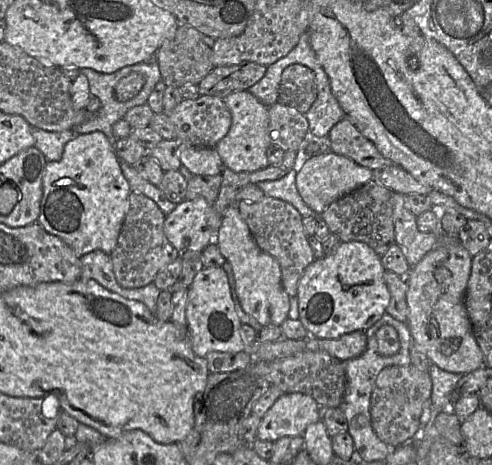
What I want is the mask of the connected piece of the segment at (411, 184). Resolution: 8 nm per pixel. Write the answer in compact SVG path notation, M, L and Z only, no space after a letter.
M389 165L383 168L372 170L372 180L379 185L383 185L393 192L403 195L420 194L428 195L433 191L416 180L410 173L398 165Z

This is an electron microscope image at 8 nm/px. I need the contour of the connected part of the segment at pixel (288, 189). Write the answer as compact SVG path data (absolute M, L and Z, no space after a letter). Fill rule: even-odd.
M292 169L278 180L266 180L257 183L265 196L277 198L292 204L303 217L311 216L317 221L323 220L321 215L312 210L302 199L296 185L296 177L300 172Z

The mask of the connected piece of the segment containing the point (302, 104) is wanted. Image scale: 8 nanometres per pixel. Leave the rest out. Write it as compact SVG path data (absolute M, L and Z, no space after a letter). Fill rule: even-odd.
M291 64L281 75L278 103L306 114L317 99L318 90L314 72L302 64Z

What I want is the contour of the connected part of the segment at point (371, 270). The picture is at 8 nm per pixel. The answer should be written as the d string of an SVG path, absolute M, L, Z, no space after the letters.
M359 241L341 242L330 254L315 259L309 264L298 284L299 320L310 336L336 339L354 331L366 331L386 312L390 293L384 280L385 268L381 257L366 243Z

